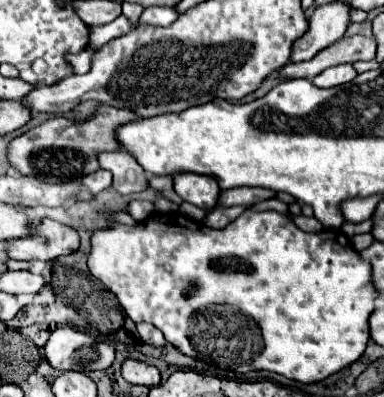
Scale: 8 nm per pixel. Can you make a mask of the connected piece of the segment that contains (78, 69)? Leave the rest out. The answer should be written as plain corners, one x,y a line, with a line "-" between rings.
87,47
85,51
81,51
81,55
69,55
69,61
73,63
75,73
87,73
91,69
91,59
95,55
95,49

